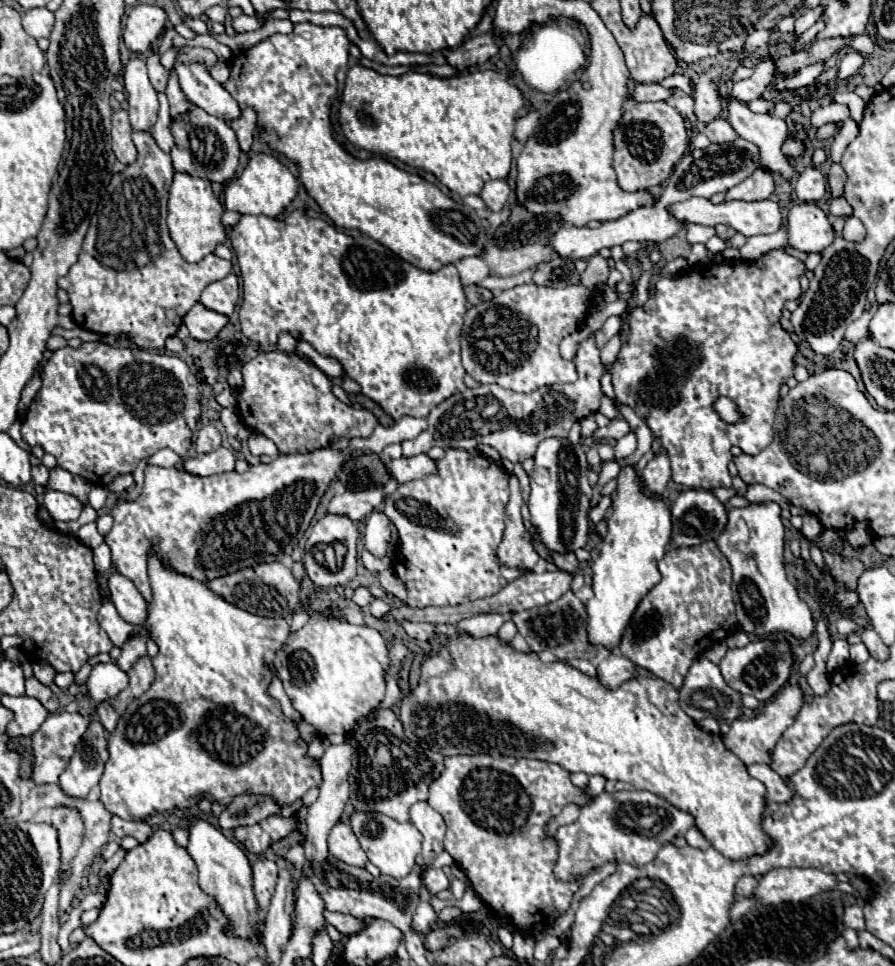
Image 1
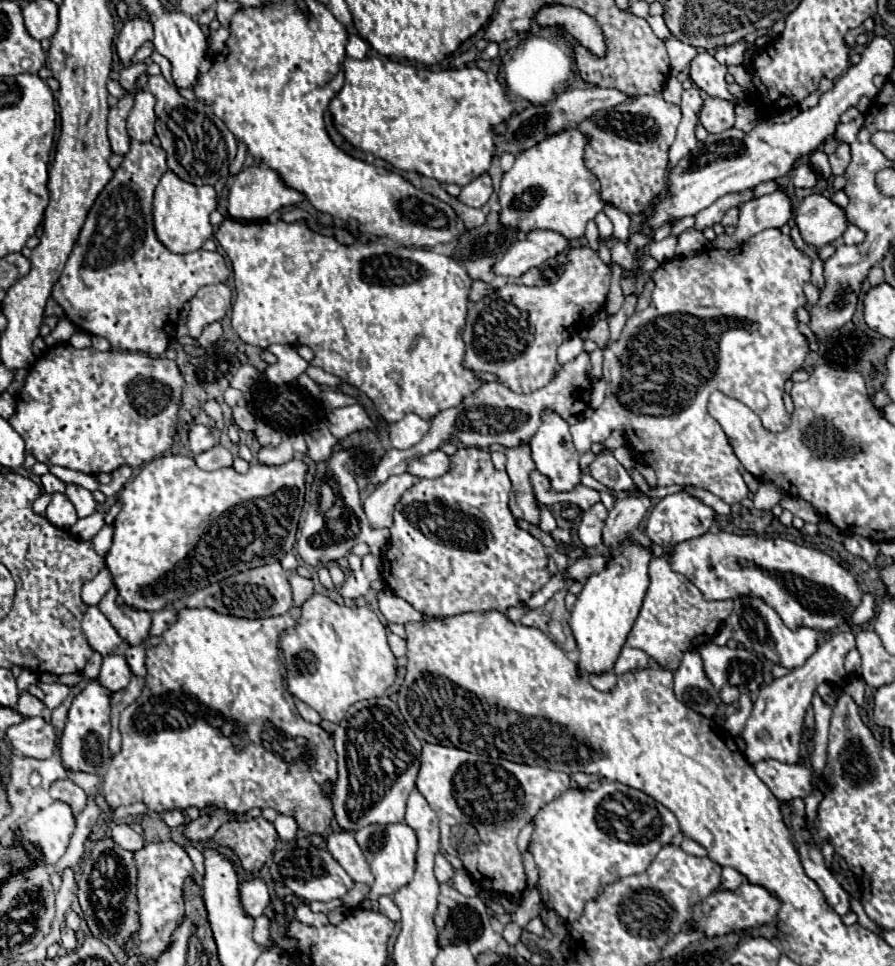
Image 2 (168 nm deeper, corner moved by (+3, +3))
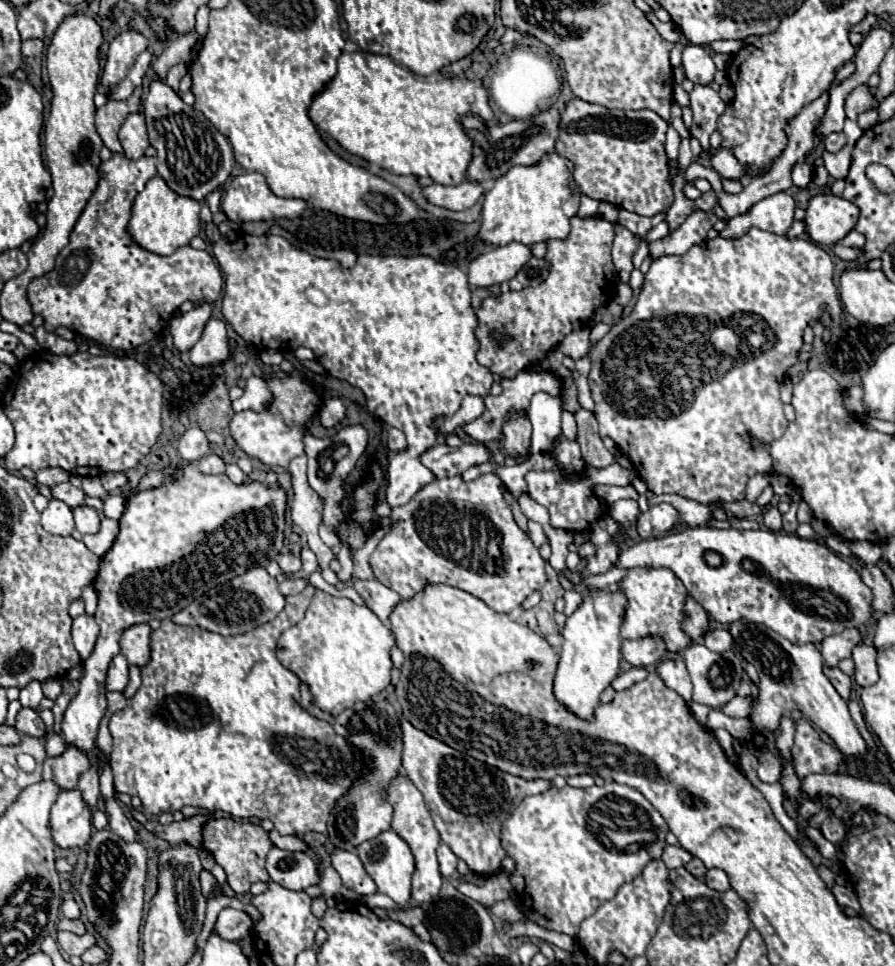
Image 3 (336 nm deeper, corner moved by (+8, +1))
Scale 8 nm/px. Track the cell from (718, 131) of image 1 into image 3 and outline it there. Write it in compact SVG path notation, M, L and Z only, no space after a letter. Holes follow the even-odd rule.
M694 85L690 91L690 107L694 111L694 123L690 127L692 137L696 137L702 147L708 147L708 139L716 129L716 119L724 113L726 103L720 99L718 91L706 85Z

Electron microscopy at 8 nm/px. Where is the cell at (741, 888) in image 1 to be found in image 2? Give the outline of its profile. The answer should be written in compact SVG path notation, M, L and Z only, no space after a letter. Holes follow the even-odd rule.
M723 867L723 873L721 873L721 885L725 887L725 889L739 889L741 887L741 883L745 881L745 877L737 871L737 869L733 869L733 867Z

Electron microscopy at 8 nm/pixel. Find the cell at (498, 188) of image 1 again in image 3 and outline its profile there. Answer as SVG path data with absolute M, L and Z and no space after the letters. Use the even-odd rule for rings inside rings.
M464 181L454 187L434 183L428 187L422 187L422 195L432 205L438 205L438 207L444 207L450 211L464 211L464 209L472 207L484 195L484 187L480 183L472 183L472 181Z

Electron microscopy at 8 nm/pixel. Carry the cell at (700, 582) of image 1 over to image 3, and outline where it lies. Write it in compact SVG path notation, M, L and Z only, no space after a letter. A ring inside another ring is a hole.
M634 567L618 583L618 589L626 595L622 639L640 639L646 635L660 633L668 651L672 653L682 651L690 645L690 637L680 629L680 621L684 617L682 605L686 599L686 591L672 571L668 571L666 567Z

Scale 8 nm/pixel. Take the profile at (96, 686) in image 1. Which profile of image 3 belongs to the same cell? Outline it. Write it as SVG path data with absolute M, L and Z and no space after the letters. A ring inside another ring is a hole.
M116 655L108 667L108 679L106 679L106 689L108 691L124 691L128 685L128 661L124 655Z

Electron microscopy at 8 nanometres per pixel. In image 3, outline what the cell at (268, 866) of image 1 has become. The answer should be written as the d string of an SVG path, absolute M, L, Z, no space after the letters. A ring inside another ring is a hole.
M220 911L212 931L216 931L216 935L220 935L222 939L238 941L252 935L252 919L244 911Z

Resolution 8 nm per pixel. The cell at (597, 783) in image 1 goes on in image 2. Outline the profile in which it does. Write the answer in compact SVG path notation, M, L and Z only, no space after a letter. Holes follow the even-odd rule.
M528 823L519 833L517 838L517 845L521 854L524 854L527 850L527 846L530 842L531 835L533 833L532 823Z

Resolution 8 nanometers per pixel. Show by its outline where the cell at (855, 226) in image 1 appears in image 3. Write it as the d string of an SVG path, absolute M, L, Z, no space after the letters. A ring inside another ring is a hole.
M850 231L842 239L842 245L846 245L846 247L864 247L864 243L866 243L866 237L862 233L858 233L858 231Z

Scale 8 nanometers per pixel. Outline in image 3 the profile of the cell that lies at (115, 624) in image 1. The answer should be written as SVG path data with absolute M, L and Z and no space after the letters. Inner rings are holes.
M80 615L74 619L72 623L72 641L74 641L74 647L76 651L80 653L80 659L86 661L88 655L92 653L94 645L96 645L96 639L98 639L98 623L90 617L90 615Z

